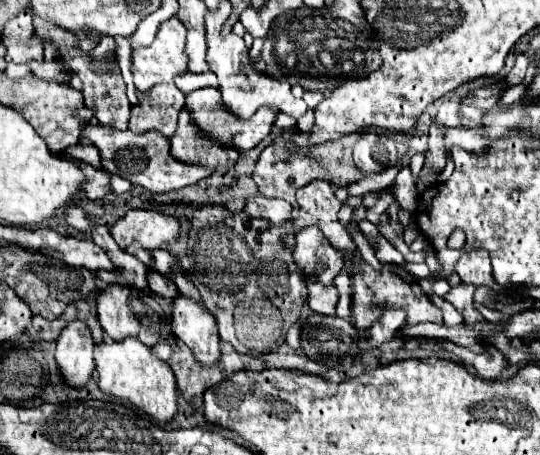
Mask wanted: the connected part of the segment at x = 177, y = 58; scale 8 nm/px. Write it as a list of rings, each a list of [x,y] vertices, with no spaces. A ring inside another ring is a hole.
[[[171,18],[167,20],[151,46],[147,48],[139,48],[133,50],[133,66],[131,72],[135,76],[135,86],[137,90],[141,90],[143,94],[147,94],[147,90],[151,90],[155,84],[159,82],[173,82],[177,76],[187,72],[187,54],[185,54],[185,26],[179,22],[179,18]]]

